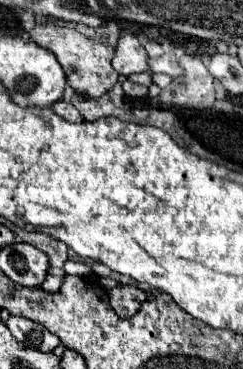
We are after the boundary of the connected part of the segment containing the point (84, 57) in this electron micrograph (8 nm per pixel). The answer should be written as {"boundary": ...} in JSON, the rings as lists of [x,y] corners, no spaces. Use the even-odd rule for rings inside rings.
{"boundary":[[[52,22],[34,26],[30,30],[30,38],[38,46],[54,52],[54,56],[58,58],[58,62],[62,64],[62,68],[66,72],[68,84],[72,88],[76,88],[82,96],[98,98],[98,96],[106,94],[118,82],[118,72],[110,64],[112,56],[114,56],[114,48],[110,48],[106,44],[100,44],[100,42],[94,42],[94,40],[82,36],[80,32],[72,30],[72,28],[62,28],[62,26],[56,26]]]}

